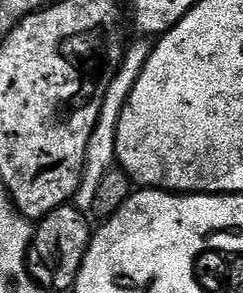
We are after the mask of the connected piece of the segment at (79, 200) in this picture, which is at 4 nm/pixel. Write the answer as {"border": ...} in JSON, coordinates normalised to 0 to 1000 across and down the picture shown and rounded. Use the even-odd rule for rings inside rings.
{"border":[[[572,140],[588,143],[556,143],[543,157],[535,147],[519,160],[506,215],[494,218],[490,239],[465,259],[465,287],[449,287],[449,314],[432,314],[432,341],[416,355],[416,396],[399,396],[399,423],[383,437],[383,464],[358,495],[358,543],[342,577],[342,621],[325,631],[325,648],[300,679],[300,700],[321,717],[370,724],[383,710],[383,679],[399,659],[399,638],[416,628],[416,601],[444,594],[477,563],[481,423],[498,410],[498,382],[514,369],[514,355],[531,341],[531,328],[547,314],[547,300],[564,287],[564,273],[580,259],[580,246],[597,232],[597,218],[613,205],[630,167],[617,140]]]}

